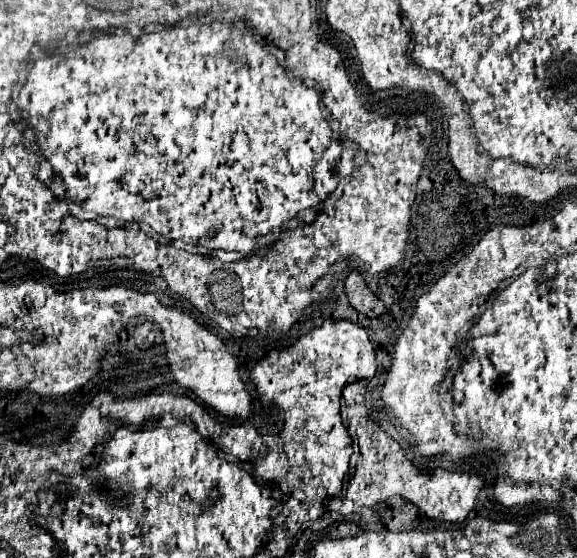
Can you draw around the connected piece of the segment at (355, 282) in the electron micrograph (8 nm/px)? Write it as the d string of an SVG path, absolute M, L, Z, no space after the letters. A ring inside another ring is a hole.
M350 272L350 276L346 278L346 294L350 304L362 312L368 318L378 318L382 314L386 314L386 308L382 304L382 300L366 286L364 278L358 272Z

